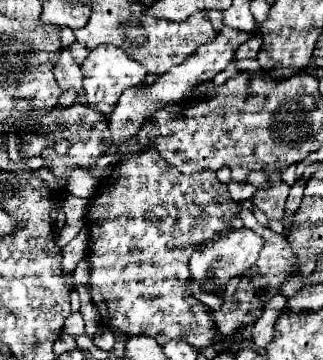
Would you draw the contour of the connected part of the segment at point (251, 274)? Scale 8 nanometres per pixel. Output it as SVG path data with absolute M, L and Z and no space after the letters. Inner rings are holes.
M241 208L241 210L239 210L239 218L243 220L243 226L255 230L255 232L263 238L265 244L263 244L263 248L261 248L261 252L259 252L257 262L255 262L255 264L245 272L245 276L239 280L233 300L225 300L223 306L221 306L221 310L215 310L215 312L213 312L213 314L215 314L217 328L219 328L219 332L223 332L223 334L229 334L233 328L241 326L241 318L245 318L247 314L251 316L251 318L247 318L247 320L255 322L257 316L261 314L261 308L265 306L265 302L267 302L271 296L277 294L277 288L281 286L281 282L285 282L285 278L289 278L289 274L293 274L293 272L297 270L293 250L291 250L291 246L289 246L289 242L285 240L283 234L277 234L277 232L273 232L271 228L261 226L261 224L255 220L255 216L253 216L251 210L243 210L243 208Z

